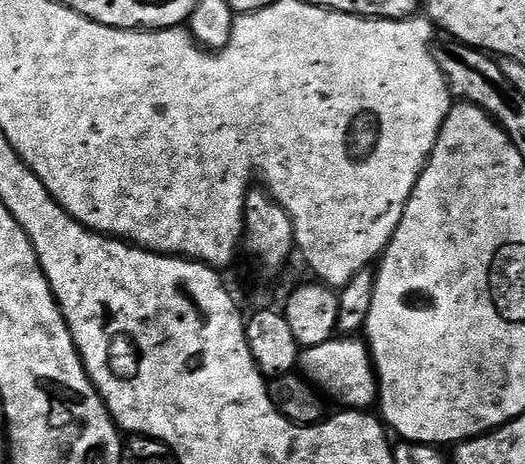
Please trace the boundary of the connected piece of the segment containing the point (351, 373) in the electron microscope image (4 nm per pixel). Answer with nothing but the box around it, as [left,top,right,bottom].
[297,335,379,411]

